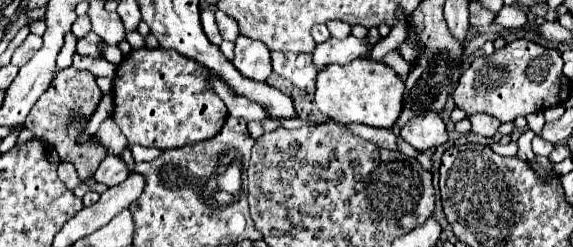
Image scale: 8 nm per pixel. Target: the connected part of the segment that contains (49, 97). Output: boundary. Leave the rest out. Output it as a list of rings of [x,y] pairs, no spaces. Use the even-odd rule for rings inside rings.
[[[70,65],[58,71],[52,85],[48,87],[48,93],[44,93],[40,101],[36,101],[36,105],[28,113],[28,121],[24,121],[24,127],[28,127],[34,133],[34,137],[48,141],[56,149],[61,161],[74,163],[82,179],[94,175],[100,161],[108,155],[105,147],[94,142],[92,137],[84,143],[76,141],[86,131],[88,121],[94,115],[100,99],[102,99],[102,91],[96,85],[94,75],[90,71],[80,71]]]

